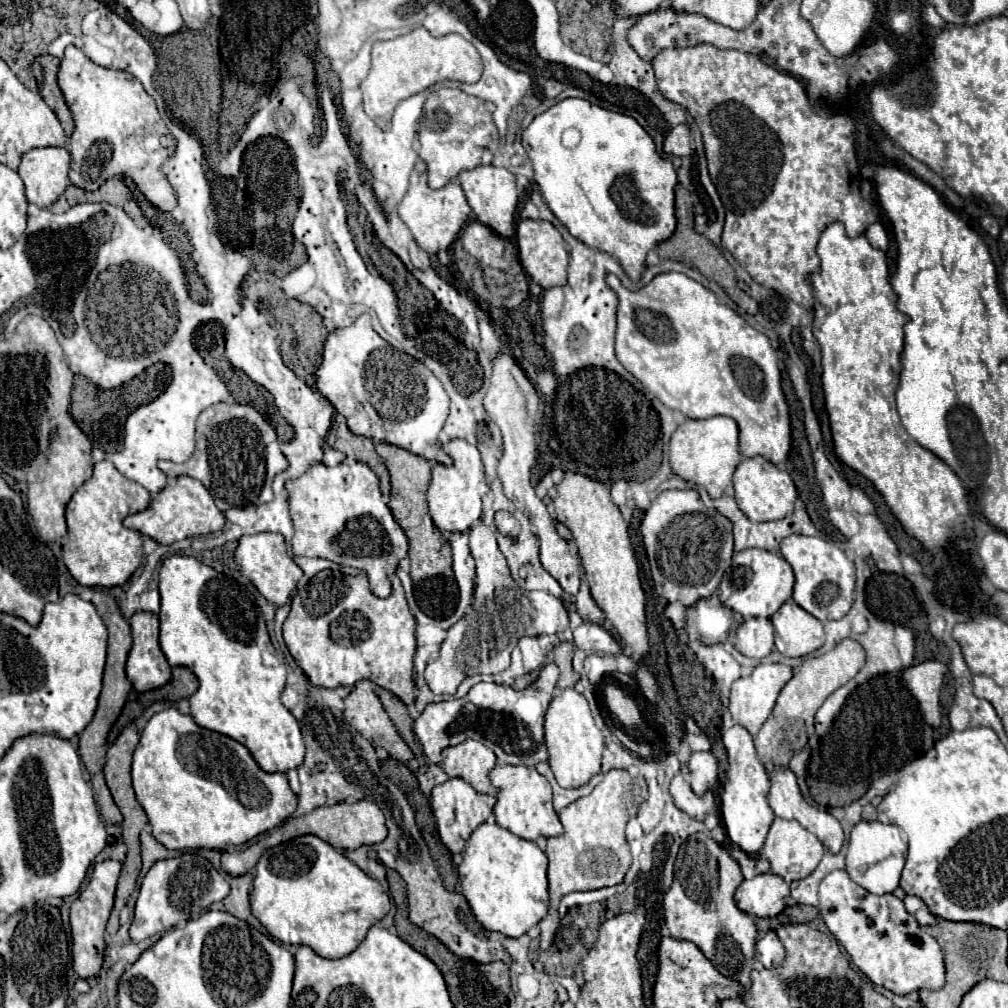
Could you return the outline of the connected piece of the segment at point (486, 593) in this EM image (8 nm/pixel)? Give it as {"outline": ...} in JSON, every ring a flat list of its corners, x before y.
{"outline":[[483,522,475,524,469,532,469,548,471,548,471,556,475,560,475,568,477,568,477,578,475,578,475,600,471,604,471,612,463,616,463,620,459,620,455,626,451,626,447,630,447,638,441,644,441,652,439,658,429,662,425,668,425,682,431,688,433,694,443,694,443,696,451,696,455,694,457,686,467,678,467,676,475,676,475,674,497,674,509,668,511,662,511,650,517,646,519,638,523,636,541,636,541,634,557,634,569,628,569,618,567,618,567,610,563,606,563,602,559,600,563,596,561,588,537,588,543,590,539,594,529,594,525,590,521,590,515,580,511,578,509,566,505,556,499,552,497,548,497,540,495,540,495,532,491,528,487,528]]}

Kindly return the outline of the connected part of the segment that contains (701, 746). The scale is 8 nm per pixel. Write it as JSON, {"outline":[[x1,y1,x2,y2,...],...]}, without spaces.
{"outline":[[686,733,682,738,682,742,690,746,692,752,709,751,711,748,710,741,705,734,689,734]]}

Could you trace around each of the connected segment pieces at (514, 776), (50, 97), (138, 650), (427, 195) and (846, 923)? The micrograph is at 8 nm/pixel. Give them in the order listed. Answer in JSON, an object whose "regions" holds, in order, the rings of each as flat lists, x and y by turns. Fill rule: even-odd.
{"regions":[[[495,766,491,770,491,782,497,788,495,820,501,828,513,832,523,840,537,840,539,836,561,836,563,826,551,804,551,786,535,768,527,766]],[[49,54,39,56,33,64,33,74,35,74,37,86,39,86,41,98,57,114,57,118,65,130,65,136,69,138,73,132,73,118,71,118,71,112,63,100,61,90,59,90,57,72,59,72,59,58,55,58,55,56,49,56]],[[137,612,129,620,133,646,127,658,127,678,137,692,161,688,171,678,171,666,159,646,159,618,151,612]],[[419,160,411,174,409,192,405,194,405,198,399,206,399,216,411,230,415,242,431,256,437,254,441,248,449,248,457,240,463,226,469,222,469,214,471,214,471,208,459,186,459,180,453,180,451,184,443,186,441,190,433,190,427,186,427,166,423,160]],[[833,870,819,886,819,910,829,932,873,984,901,996,921,988,939,990,945,984,941,946,921,930,897,896,875,896,855,884,845,870]]]}

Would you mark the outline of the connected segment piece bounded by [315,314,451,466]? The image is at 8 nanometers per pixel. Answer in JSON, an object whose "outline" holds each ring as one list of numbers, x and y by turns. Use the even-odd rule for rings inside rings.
{"outline":[[369,314,359,316,351,326,333,330,325,340,323,364,315,372,317,390,335,406,339,414,345,416,347,426,353,434,365,436,371,440,381,440,387,444,395,444,407,452,423,456,431,462,439,462,451,466,451,458,441,450,439,432,449,416,449,398,443,390,441,380,419,360,413,356,395,350,389,342,385,342,373,328]]}

